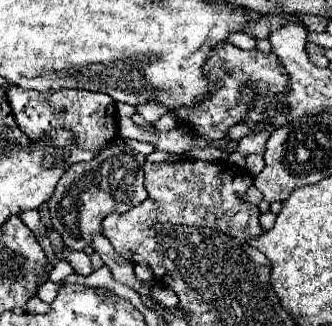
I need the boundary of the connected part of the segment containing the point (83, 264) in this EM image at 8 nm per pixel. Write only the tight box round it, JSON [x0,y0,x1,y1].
[59,245,93,277]

